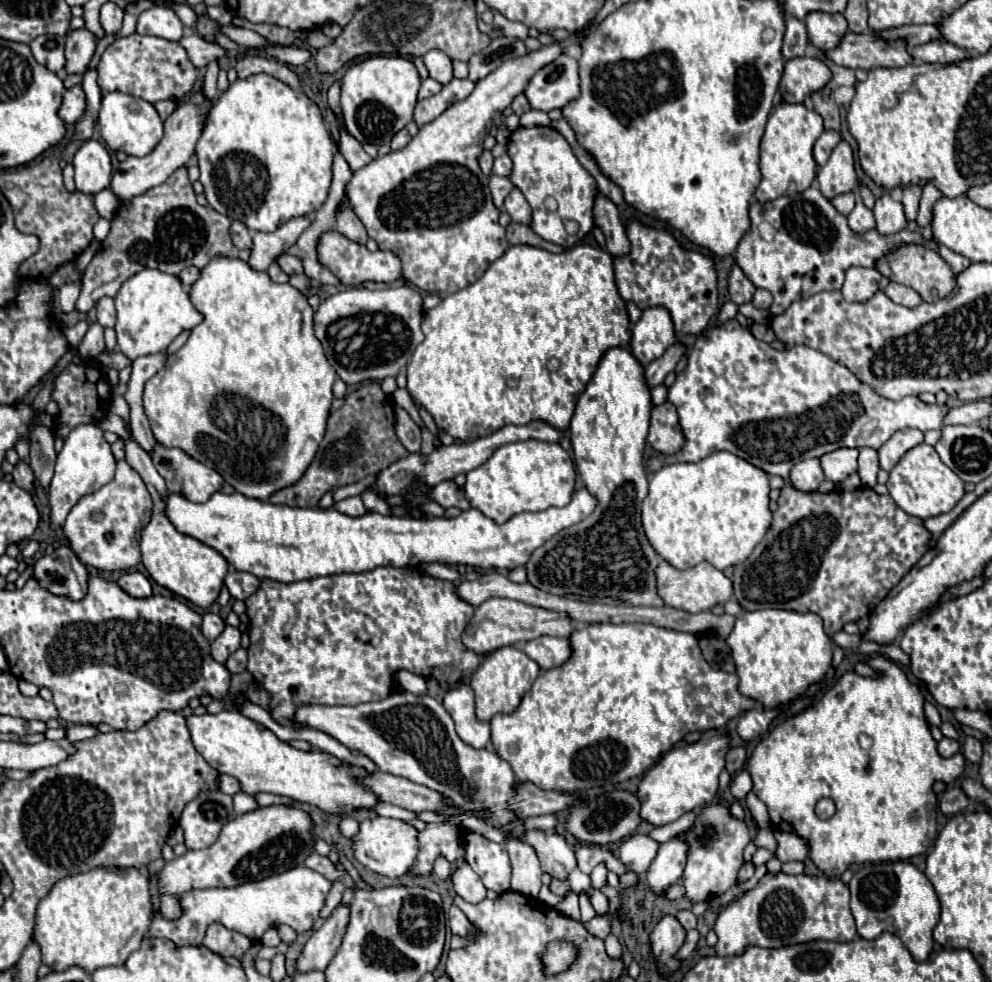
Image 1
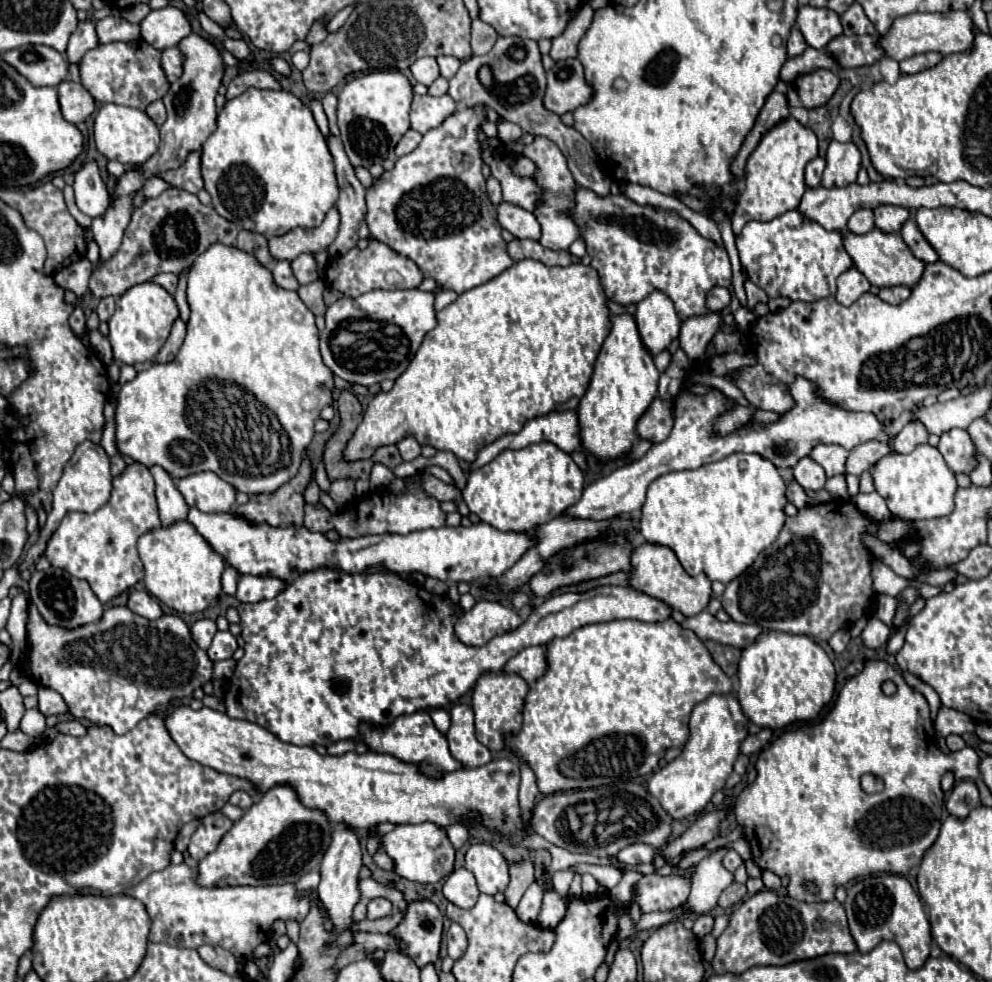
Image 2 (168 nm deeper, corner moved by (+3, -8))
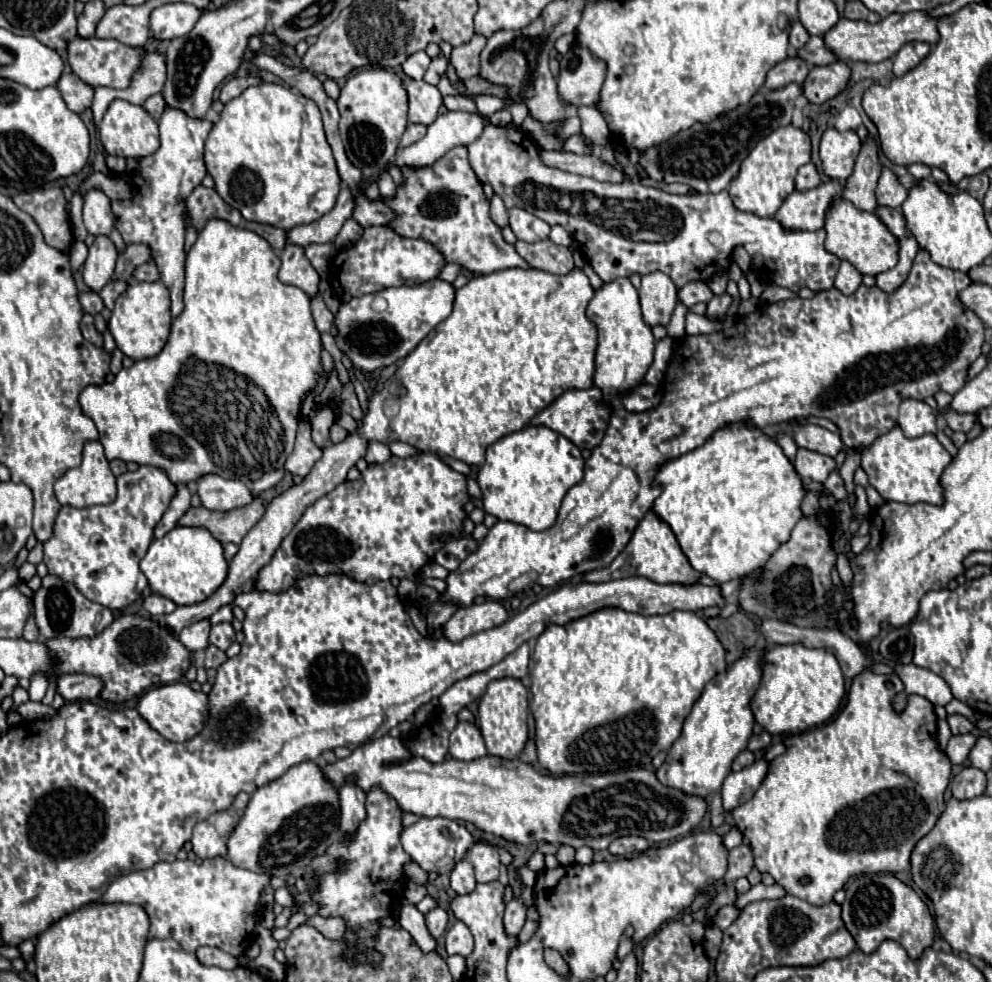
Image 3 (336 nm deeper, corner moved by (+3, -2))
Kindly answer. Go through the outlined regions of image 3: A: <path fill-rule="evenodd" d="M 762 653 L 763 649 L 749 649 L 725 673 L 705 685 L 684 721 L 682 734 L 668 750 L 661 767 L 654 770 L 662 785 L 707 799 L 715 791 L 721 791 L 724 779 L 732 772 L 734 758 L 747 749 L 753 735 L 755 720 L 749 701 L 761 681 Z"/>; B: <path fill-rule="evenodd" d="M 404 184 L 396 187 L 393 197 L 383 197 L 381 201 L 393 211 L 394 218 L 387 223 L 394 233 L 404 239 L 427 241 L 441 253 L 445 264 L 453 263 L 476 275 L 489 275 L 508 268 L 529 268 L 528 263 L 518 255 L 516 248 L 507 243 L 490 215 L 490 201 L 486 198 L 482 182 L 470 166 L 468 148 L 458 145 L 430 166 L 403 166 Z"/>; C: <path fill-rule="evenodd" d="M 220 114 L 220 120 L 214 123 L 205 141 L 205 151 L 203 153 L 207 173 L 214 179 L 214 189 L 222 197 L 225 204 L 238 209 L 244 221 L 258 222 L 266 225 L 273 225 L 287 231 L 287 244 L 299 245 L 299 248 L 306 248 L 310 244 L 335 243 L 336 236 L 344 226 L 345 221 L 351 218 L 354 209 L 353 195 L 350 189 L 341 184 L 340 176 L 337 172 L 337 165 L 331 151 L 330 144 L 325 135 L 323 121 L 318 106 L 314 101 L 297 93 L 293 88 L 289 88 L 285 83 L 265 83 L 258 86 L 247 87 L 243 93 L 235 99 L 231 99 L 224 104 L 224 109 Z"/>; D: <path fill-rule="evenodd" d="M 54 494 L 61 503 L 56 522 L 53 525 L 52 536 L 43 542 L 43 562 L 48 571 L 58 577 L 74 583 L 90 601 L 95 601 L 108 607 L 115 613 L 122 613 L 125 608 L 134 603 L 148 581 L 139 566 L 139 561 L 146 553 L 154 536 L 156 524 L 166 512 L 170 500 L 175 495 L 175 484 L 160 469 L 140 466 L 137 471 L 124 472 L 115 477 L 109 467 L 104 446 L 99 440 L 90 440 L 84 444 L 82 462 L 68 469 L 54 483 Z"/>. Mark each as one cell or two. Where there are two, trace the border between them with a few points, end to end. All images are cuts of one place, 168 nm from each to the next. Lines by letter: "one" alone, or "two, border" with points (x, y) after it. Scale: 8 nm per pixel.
A: one
B: one
C: two, border (342, 185), (333, 206), (327, 212), (312, 222), (293, 226), (287, 232)
D: two, border (116, 477), (116, 494), (109, 502), (83, 507), (69, 504), (61, 506)

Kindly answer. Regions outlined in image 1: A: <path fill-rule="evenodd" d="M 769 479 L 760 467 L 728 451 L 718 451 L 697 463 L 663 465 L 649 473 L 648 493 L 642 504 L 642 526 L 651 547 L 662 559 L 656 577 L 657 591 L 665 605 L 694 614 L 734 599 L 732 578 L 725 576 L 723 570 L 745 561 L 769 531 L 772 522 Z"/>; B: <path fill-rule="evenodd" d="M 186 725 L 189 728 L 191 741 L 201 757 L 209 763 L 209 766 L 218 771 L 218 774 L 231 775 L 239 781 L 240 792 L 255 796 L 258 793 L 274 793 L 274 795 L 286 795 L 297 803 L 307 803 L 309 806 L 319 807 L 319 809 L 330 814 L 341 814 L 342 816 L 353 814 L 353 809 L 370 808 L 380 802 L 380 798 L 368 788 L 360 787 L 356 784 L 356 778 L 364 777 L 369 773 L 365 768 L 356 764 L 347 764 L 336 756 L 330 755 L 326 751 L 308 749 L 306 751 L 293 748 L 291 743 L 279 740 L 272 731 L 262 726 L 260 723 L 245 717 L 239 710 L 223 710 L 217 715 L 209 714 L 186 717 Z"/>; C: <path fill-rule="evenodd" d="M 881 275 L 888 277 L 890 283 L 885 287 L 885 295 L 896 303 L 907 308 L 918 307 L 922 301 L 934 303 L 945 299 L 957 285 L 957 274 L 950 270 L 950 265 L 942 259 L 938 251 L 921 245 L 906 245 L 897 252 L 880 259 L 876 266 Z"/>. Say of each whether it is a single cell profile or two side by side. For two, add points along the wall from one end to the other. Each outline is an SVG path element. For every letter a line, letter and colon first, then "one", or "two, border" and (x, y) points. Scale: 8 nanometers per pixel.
A: two, border (662, 560), (679, 569), (688, 568), (705, 560), (722, 570)
B: one
C: two, border (891, 281), (894, 280), (910, 286), (922, 300)

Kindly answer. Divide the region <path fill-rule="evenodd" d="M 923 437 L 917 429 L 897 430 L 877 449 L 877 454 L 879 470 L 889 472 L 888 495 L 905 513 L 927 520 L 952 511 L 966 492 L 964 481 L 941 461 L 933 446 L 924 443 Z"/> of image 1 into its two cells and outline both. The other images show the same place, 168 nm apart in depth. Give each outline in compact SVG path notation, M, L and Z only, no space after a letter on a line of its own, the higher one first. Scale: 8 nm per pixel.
M917 429L897 430L886 443L877 449L879 470L892 471L909 449L924 443L923 437L923 432Z
M920 443L905 453L889 472L886 486L888 495L901 510L921 520L952 511L966 494L964 481L941 461L933 446L925 443Z

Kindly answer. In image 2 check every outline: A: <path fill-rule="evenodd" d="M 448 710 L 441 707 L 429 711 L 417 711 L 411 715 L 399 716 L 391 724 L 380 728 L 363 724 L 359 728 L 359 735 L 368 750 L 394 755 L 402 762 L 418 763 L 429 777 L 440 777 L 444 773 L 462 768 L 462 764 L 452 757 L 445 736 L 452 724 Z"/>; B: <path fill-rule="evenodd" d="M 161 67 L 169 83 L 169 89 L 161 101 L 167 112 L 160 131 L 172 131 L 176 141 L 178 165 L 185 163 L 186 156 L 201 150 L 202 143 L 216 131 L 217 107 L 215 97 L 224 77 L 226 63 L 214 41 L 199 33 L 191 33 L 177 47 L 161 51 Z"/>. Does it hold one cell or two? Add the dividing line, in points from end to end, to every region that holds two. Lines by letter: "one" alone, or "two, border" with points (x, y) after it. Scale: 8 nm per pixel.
A: two, border (428, 711), (431, 722), (444, 735)
B: two, border (177, 46), (183, 57), (181, 73), (169, 84)

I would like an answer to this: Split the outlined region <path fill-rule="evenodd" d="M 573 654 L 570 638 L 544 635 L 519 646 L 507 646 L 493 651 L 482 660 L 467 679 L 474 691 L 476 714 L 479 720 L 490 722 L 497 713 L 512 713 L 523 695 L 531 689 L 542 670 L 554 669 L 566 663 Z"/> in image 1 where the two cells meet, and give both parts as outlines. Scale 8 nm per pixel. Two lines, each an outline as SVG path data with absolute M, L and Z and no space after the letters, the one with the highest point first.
M547 635L527 641L521 648L530 659L539 664L542 670L560 667L573 654L570 638Z
M507 646L493 651L482 660L467 679L474 691L476 714L479 720L490 722L497 713L512 713L523 695L531 689L542 669L522 651L521 646Z

